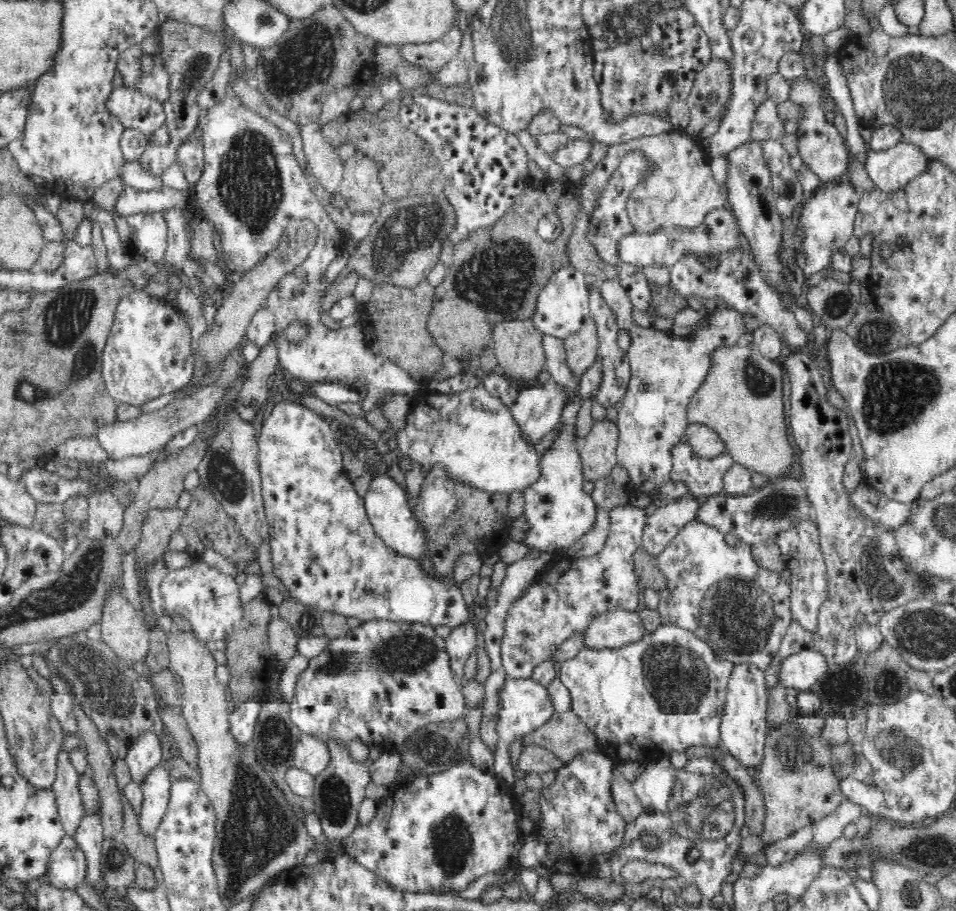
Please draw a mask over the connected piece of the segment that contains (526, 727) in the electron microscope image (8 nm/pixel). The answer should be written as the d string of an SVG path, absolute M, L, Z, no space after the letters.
M533 679L506 680L506 685L500 694L502 703L501 718L498 724L499 741L495 751L495 764L493 772L502 777L506 782L513 784L516 773L512 768L512 762L509 761L508 746L516 738L523 738L541 728L546 722L549 722L554 714L557 713L554 707L549 690L542 684Z

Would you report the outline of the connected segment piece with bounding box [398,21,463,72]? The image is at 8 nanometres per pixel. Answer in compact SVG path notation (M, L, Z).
M459 21L454 22L454 26L444 38L436 42L398 45L402 60L424 66L430 72L440 70L444 64L454 59L460 50L463 33L459 28Z

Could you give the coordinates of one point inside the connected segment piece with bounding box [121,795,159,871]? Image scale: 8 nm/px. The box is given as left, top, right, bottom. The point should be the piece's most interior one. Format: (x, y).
(142, 849)

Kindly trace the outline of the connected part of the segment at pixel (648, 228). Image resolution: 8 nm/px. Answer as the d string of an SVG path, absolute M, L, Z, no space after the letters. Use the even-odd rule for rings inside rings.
M668 132L652 136L643 136L629 140L625 143L609 145L606 156L601 164L588 176L584 177L580 184L583 191L583 206L586 213L594 210L594 200L598 198L598 192L606 186L608 176L614 174L614 168L618 168L621 158L633 148L640 148L658 161L654 172L644 183L643 188L636 188L629 197L627 214L632 230L640 234L654 233L661 226L675 226L696 228L700 226L704 216L720 206L728 207L727 195L721 193L722 189L710 168L710 159L698 150L698 137L684 135L683 133Z

